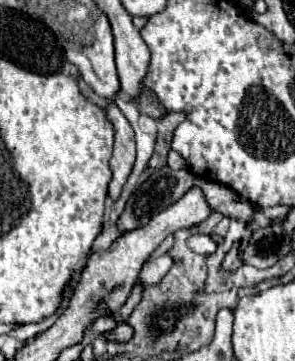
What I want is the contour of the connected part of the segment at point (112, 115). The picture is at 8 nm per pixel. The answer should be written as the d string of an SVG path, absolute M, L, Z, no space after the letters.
M110 104L106 108L108 120L114 124L114 154L110 160L112 168L112 180L110 180L110 198L118 200L122 194L122 188L132 172L132 166L136 162L136 142L134 132L124 118L124 114L118 110L116 104Z

